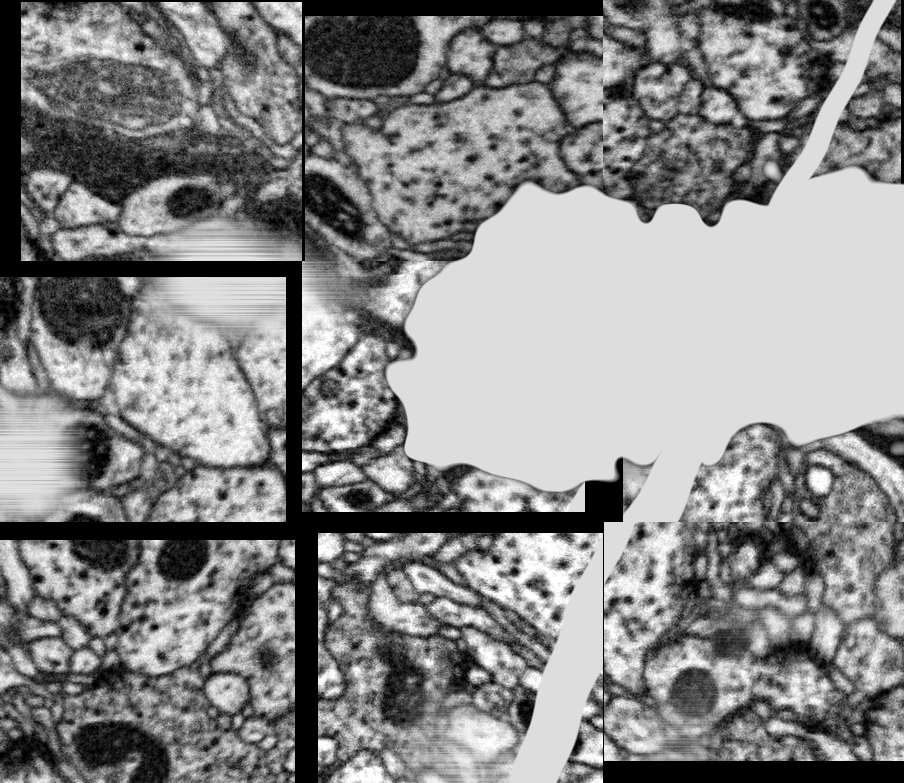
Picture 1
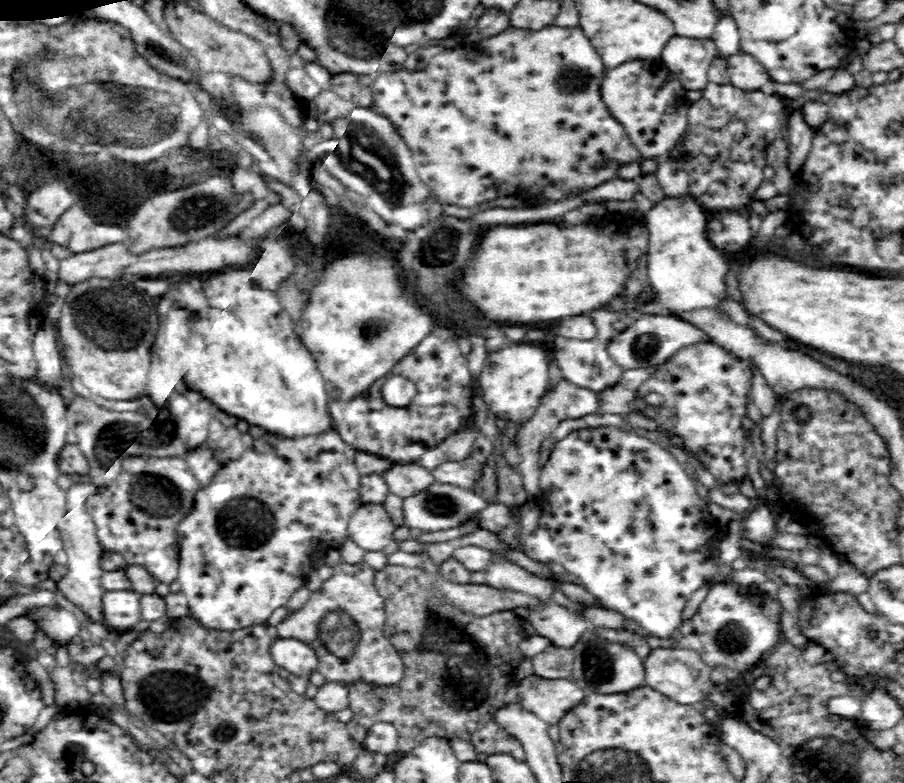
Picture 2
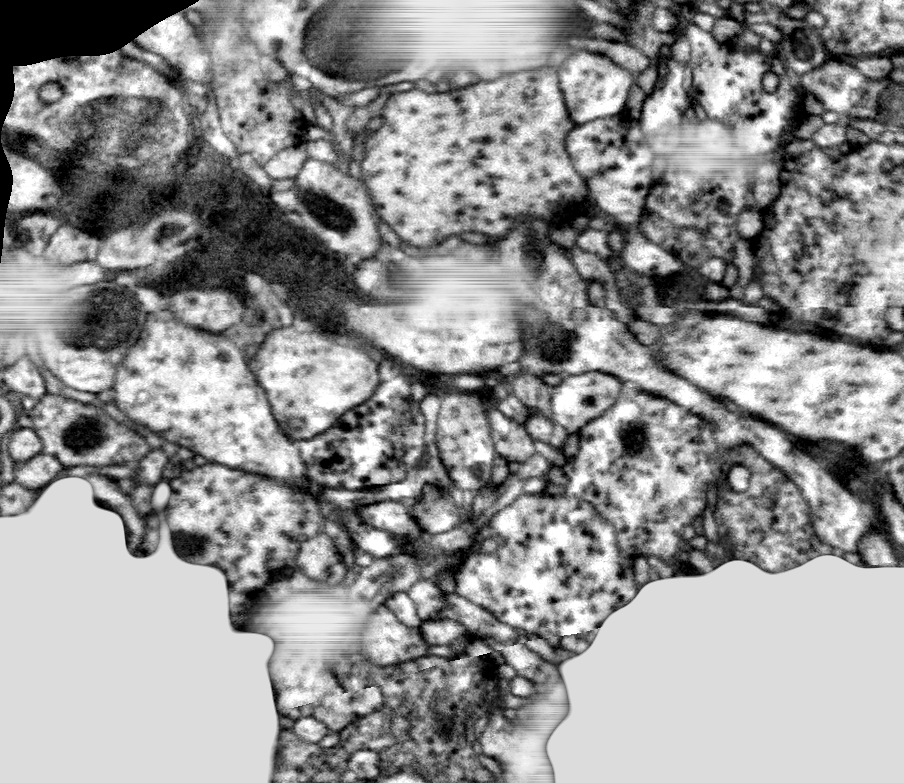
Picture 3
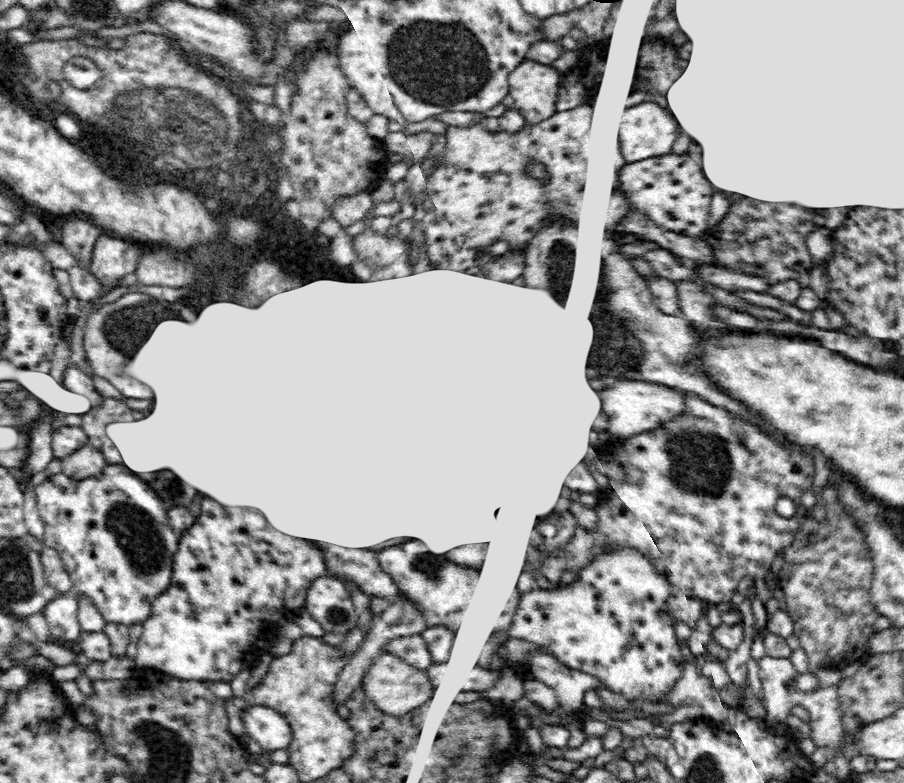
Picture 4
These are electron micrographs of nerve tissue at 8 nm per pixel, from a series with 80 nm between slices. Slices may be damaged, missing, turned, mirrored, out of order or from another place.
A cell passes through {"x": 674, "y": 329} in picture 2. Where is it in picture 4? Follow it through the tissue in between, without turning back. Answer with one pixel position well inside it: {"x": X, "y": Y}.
{"x": 634, "y": 406}

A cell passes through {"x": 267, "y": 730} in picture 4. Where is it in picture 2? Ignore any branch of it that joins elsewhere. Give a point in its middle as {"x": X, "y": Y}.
{"x": 294, "y": 656}

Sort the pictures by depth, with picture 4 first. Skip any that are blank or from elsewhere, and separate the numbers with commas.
4, 3, 1, 2

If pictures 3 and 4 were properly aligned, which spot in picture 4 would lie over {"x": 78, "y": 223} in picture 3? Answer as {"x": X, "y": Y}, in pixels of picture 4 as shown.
{"x": 120, "y": 222}

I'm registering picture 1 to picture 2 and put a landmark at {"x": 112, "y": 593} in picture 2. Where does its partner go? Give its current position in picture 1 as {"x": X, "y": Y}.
{"x": 48, "y": 638}

